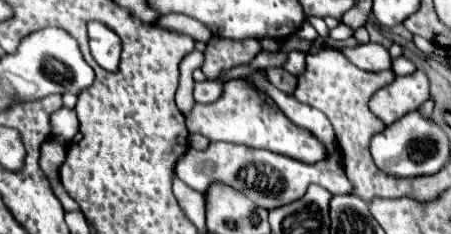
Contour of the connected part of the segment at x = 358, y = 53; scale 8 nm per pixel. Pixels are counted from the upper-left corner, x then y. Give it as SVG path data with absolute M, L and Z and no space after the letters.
M363 44L357 48L341 48L341 52L347 54L347 58L361 70L367 72L381 72L391 68L391 56L387 48L381 44Z

